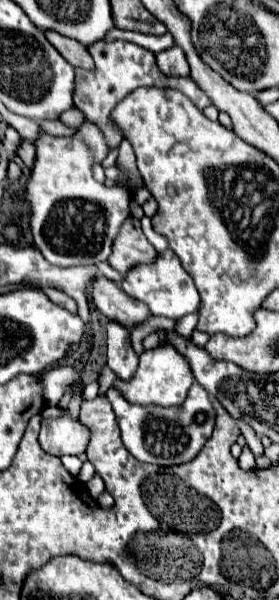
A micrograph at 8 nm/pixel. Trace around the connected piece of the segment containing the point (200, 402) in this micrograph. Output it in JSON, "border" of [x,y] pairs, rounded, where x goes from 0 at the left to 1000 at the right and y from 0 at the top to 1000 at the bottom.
{"border":[[[706,638],[677,648],[677,658],[649,678],[513,678],[477,675],[441,658],[398,645],[384,662],[405,675],[419,692],[419,705],[441,725],[441,738],[455,752],[505,772],[556,772],[556,775],[649,775],[699,765],[699,755],[728,748],[742,732],[771,712],[771,682],[756,665],[728,645]]]}

